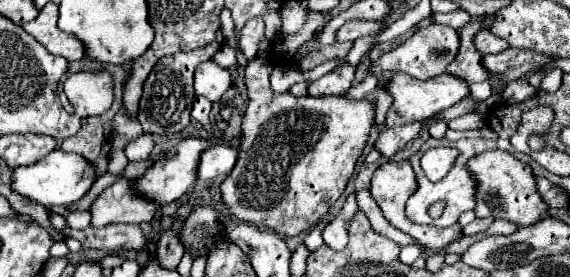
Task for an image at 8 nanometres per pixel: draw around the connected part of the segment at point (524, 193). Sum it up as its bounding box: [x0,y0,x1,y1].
[467,151,549,227]

